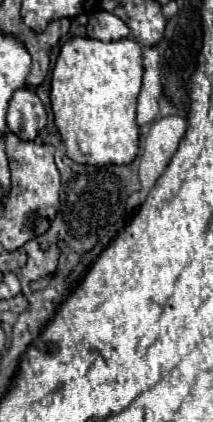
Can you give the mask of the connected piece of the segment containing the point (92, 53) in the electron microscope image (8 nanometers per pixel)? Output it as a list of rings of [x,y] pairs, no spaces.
[[[76,37],[62,45],[52,71],[54,123],[72,161],[84,165],[126,165],[138,155],[136,99],[142,87],[142,47],[134,39],[98,41]]]

